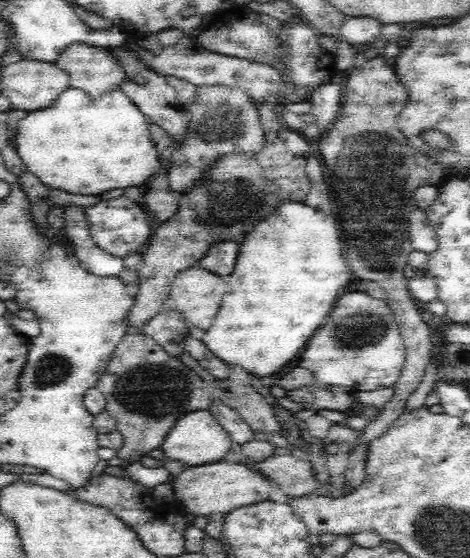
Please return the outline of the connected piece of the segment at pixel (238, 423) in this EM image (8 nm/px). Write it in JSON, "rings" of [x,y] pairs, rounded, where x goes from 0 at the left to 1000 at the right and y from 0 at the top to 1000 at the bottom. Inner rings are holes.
{"rings":[[[474,717],[453,720],[443,735],[457,746],[457,751],[474,763],[474,769],[489,780],[494,794],[517,797],[528,790],[538,790],[543,772],[530,765],[530,760],[504,742],[491,728],[474,724]]]}

